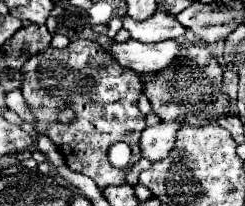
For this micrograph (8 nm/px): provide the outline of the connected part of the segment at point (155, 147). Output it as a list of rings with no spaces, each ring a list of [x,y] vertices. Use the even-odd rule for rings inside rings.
[[[159,121],[153,127],[145,127],[141,133],[141,153],[149,161],[159,161],[175,145],[175,133],[181,125],[177,121]]]

